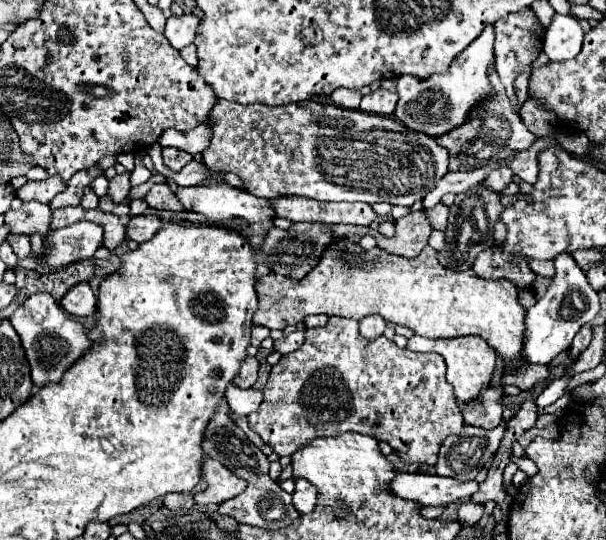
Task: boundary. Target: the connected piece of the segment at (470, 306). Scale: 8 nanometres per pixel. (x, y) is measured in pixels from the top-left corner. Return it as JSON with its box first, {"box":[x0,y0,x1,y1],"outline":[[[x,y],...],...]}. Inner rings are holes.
{"box":[253,237,527,361],"outline":[[[341,237],[337,245],[329,245],[325,249],[321,261],[315,269],[311,269],[301,281],[293,281],[289,277],[281,277],[275,273],[269,273],[257,281],[257,295],[259,295],[259,309],[255,311],[253,323],[265,325],[269,329],[285,329],[287,325],[297,325],[305,319],[305,315],[337,315],[337,317],[349,317],[355,321],[361,321],[367,315],[379,313],[385,317],[385,321],[391,321],[395,325],[405,325],[413,329],[417,335],[429,337],[429,339],[441,339],[441,337],[461,337],[461,335],[479,335],[485,341],[489,341],[491,347],[495,347],[499,359],[505,361],[517,361],[517,353],[521,353],[521,341],[525,335],[525,313],[527,309],[519,301],[519,289],[511,281],[485,281],[483,277],[473,275],[473,269],[469,271],[453,271],[443,267],[431,251],[425,251],[423,257],[401,257],[391,255],[379,247],[373,247],[369,251],[363,251],[359,241],[355,237]]]}

